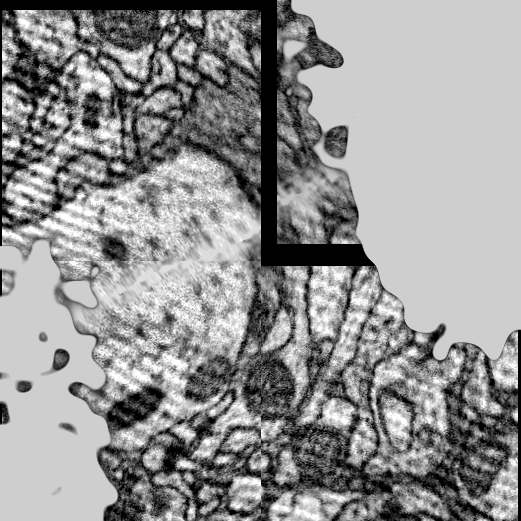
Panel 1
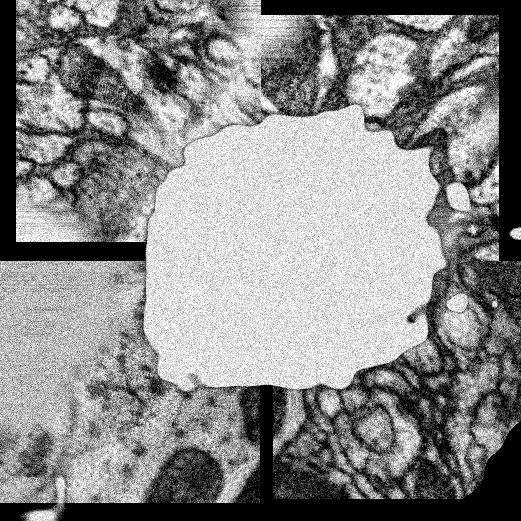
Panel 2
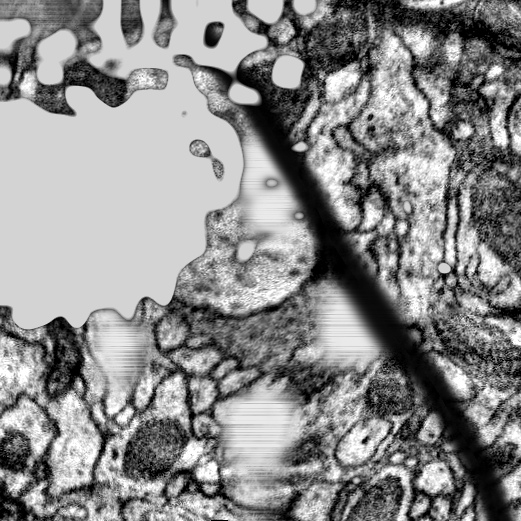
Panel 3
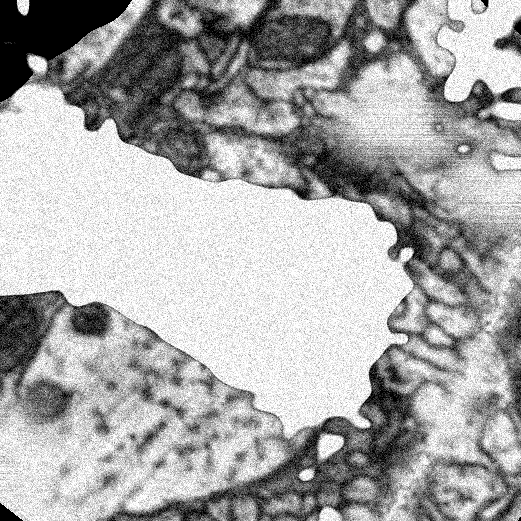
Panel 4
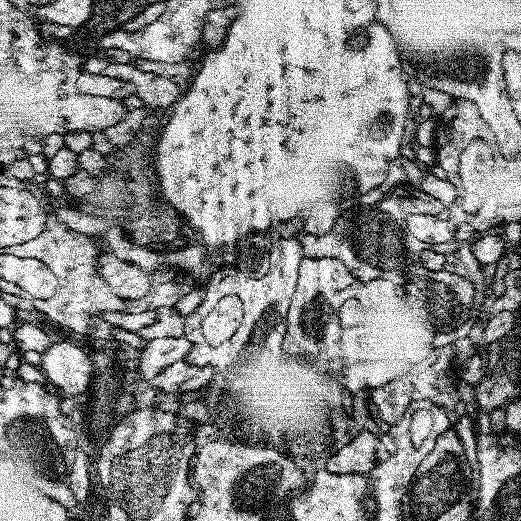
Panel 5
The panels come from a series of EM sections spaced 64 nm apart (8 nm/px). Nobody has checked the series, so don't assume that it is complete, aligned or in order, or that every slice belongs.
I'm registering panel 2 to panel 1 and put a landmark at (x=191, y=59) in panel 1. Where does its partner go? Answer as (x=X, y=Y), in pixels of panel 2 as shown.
(x=54, y=193)

